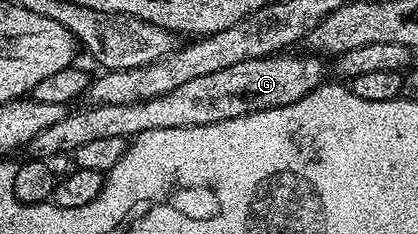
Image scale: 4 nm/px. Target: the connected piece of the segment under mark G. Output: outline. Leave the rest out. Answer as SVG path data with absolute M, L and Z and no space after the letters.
M282 51L274 53L271 57L260 57L259 59L243 59L243 63L235 63L232 67L223 67L223 71L211 71L211 75L199 75L199 79L191 79L187 83L182 83L180 87L175 87L175 91L167 91L167 95L159 95L155 99L147 99L139 103L125 103L119 105L95 105L90 104L89 109L77 109L74 111L66 112L63 119L59 119L59 123L54 123L52 127L47 127L43 131L39 131L39 135L35 135L27 146L28 152L37 159L54 159L60 153L67 153L73 155L77 148L85 146L88 142L94 142L95 139L114 138L115 136L123 136L128 139L138 137L143 131L153 131L155 129L166 129L167 127L191 127L192 125L206 125L207 123L219 123L227 119L235 119L242 117L248 113L255 111L263 111L264 109L274 109L275 107L287 107L287 103L299 103L299 99L303 99L303 95L307 95L311 91L318 89L320 85L326 80L325 69L327 73L327 65L324 65L322 58L317 55L306 55L301 51Z

